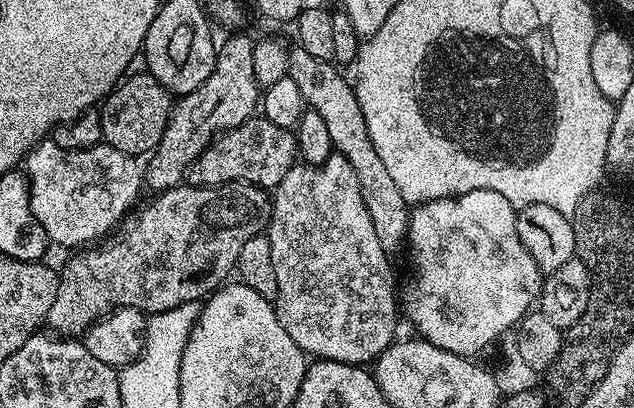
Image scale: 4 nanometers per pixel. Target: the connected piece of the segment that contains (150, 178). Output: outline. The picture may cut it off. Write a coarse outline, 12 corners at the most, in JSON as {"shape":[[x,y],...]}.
{"shape":[[254,38],[220,42],[148,158],[153,191],[182,184],[216,137],[259,109]]}

